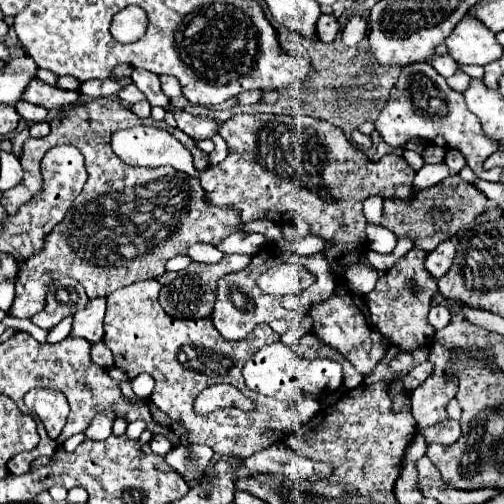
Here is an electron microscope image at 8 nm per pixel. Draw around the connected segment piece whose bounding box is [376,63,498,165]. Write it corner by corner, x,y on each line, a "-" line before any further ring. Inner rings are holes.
428,63
402,67
398,83
394,85
390,99
376,121
376,129
390,147
400,149
404,147
404,141
422,137
434,145
458,149
464,153
466,161
480,161
480,165
498,151
498,145
484,135
478,117
468,109
464,95
450,89
446,79

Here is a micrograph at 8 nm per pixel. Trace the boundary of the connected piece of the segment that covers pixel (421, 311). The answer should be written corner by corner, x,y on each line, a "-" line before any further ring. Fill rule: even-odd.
422,249
408,251
404,257
396,261
392,269
384,271
376,287
364,295
364,301
372,315
372,323
378,327
380,335
400,351
414,351
426,347
434,337
434,329
428,323
428,307
432,293
436,293
438,289
434,277
424,269
424,261
426,251
-
404,281
416,281
416,285
420,285
420,293
408,293
408,285
404,285

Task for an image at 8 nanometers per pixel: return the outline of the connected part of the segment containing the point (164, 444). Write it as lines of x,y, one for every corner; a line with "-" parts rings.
154,435
152,441
150,441
150,447
152,447
154,453
164,455
164,453
168,453
172,449
172,443
166,437
162,437
162,435

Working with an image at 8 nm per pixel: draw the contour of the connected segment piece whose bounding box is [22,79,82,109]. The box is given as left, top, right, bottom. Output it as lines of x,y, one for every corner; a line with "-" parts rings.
32,79
22,99
30,101
34,105
42,105
46,109
52,109
52,107
72,105
72,103
80,101
80,97
82,97
80,91
66,91
66,89
60,89
56,85
48,85
40,79

